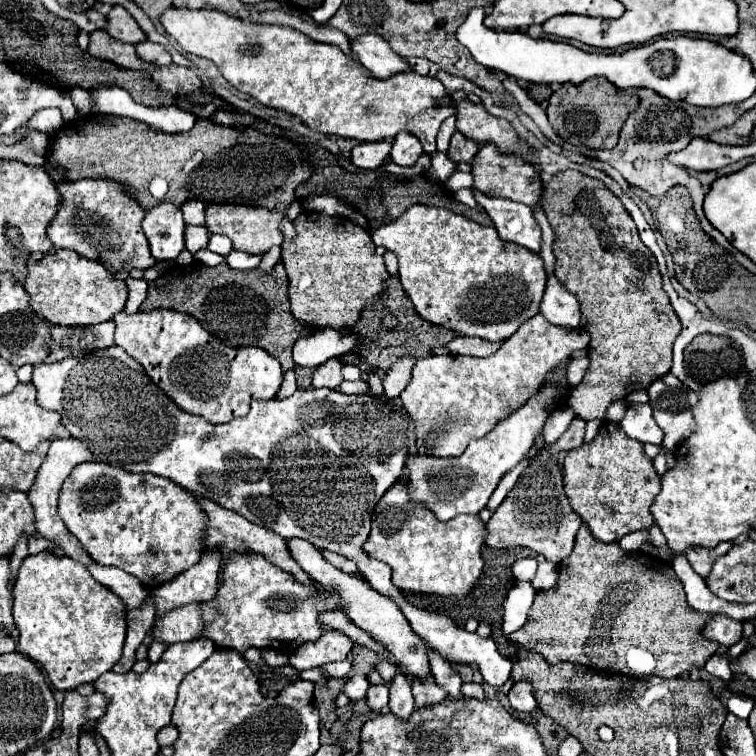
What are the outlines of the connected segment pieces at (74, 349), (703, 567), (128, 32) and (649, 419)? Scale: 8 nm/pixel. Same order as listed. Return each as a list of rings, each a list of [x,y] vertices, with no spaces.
[[[105,321],[87,327],[61,327],[51,325],[51,359],[61,361],[63,357],[81,357],[91,351],[107,349],[113,345],[115,323]]]
[[[719,543],[719,547],[715,547],[711,551],[707,551],[705,547],[701,547],[701,549],[699,547],[687,547],[687,551],[683,555],[689,559],[689,563],[691,563],[691,567],[693,567],[695,573],[699,573],[701,577],[707,577],[707,573],[711,571],[713,561],[717,557],[725,555],[731,549],[731,545],[733,543]]]
[[[121,5],[111,7],[111,11],[107,15],[105,31],[117,41],[125,41],[125,43],[133,43],[133,45],[145,39],[145,33],[139,29],[135,19]]]
[[[631,403],[619,425],[631,439],[637,439],[643,445],[645,443],[659,445],[663,441],[663,431],[657,427],[649,403]]]

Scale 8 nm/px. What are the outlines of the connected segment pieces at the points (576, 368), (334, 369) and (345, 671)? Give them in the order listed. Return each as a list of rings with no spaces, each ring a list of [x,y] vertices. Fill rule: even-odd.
[[[589,357],[571,359],[571,363],[567,367],[567,379],[569,379],[569,383],[581,383],[587,367],[589,367]]]
[[[329,359],[327,363],[319,365],[317,371],[313,373],[313,387],[327,387],[327,389],[337,389],[343,383],[341,375],[341,361],[339,359]]]
[[[351,659],[345,661],[335,661],[335,663],[327,663],[321,667],[321,673],[329,675],[329,677],[347,677],[351,671]]]

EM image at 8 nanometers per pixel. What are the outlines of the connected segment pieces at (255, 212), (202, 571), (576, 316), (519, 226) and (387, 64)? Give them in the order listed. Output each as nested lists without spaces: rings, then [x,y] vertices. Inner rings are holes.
[[[293,201],[285,209],[267,209],[267,207],[255,207],[255,205],[237,205],[237,203],[213,203],[207,207],[207,217],[205,217],[205,227],[211,233],[221,233],[227,235],[233,241],[233,249],[251,253],[251,255],[261,255],[273,245],[283,243],[283,233],[281,233],[281,221],[295,219],[303,211],[301,201]]]
[[[205,551],[201,559],[183,571],[179,577],[175,577],[169,583],[163,583],[163,587],[157,587],[153,591],[155,603],[157,603],[157,615],[163,615],[165,611],[185,605],[185,603],[205,603],[215,599],[219,589],[219,567],[221,567],[221,551]]]
[[[551,275],[547,279],[547,289],[541,301],[541,315],[553,325],[577,329],[580,325],[581,311],[575,295],[571,295],[557,279]]]
[[[477,189],[457,191],[455,197],[469,207],[479,203],[491,217],[493,225],[497,227],[499,237],[503,237],[505,241],[513,241],[521,247],[527,247],[533,253],[541,251],[541,229],[533,217],[531,207],[517,203],[517,201],[509,201],[509,199],[485,197]],[[475,199],[477,199],[477,203],[475,203]]]
[[[367,33],[353,39],[351,45],[357,61],[367,67],[375,79],[389,79],[397,73],[411,71],[411,65],[397,55],[381,35]]]

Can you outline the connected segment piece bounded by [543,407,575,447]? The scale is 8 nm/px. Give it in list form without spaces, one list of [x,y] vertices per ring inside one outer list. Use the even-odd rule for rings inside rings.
[[[561,407],[559,411],[555,411],[555,413],[549,417],[549,421],[547,421],[547,425],[545,425],[545,431],[543,431],[545,447],[551,445],[551,443],[555,443],[555,441],[567,431],[569,423],[573,421],[573,417],[575,417],[575,413],[573,413],[569,407]]]

